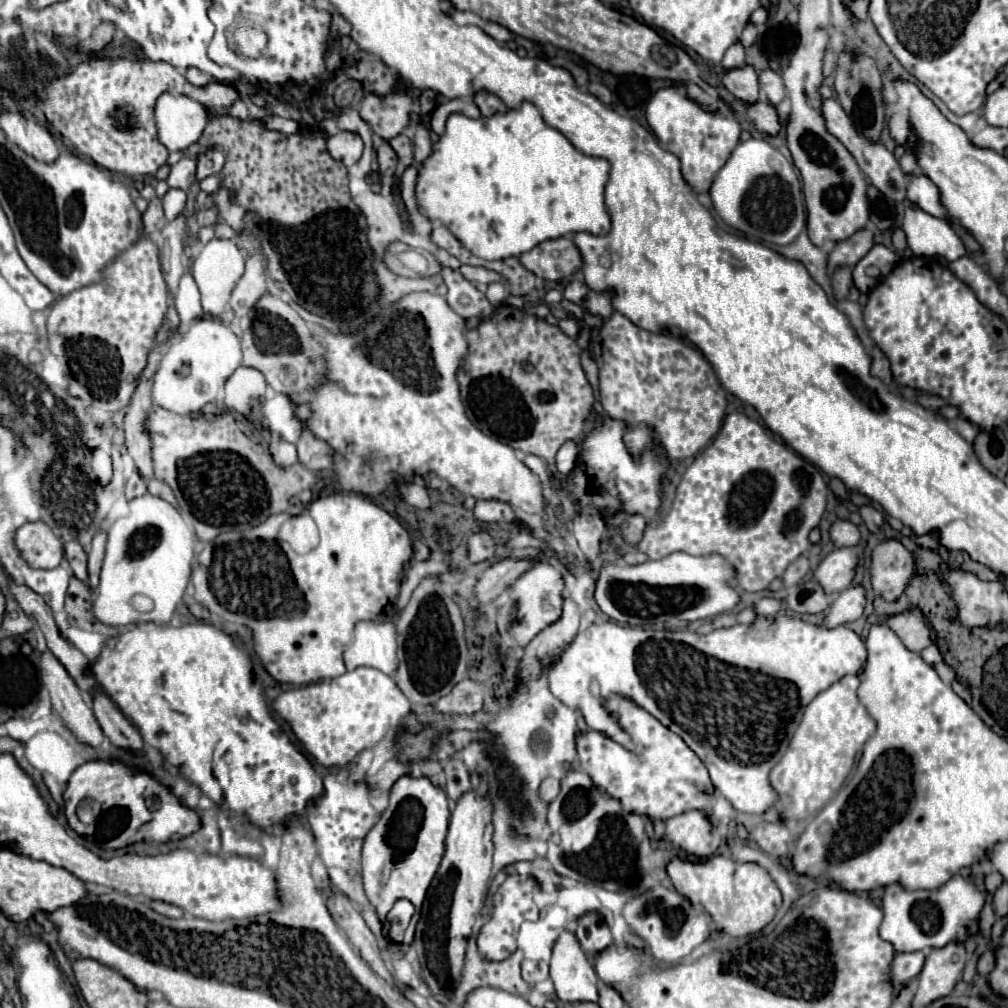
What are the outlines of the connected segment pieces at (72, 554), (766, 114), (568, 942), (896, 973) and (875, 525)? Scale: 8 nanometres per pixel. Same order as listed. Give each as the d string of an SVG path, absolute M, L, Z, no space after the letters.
M75 541L65 543L63 545L63 555L65 555L65 561L69 563L73 575L79 581L87 581L87 555L85 555L83 547L77 545Z
M755 101L753 105L749 105L749 103L743 103L743 105L745 105L745 111L747 111L753 127L759 133L765 133L765 135L779 133L781 123L779 123L779 113L777 113L775 105L767 103L767 101Z
M563 931L551 955L551 979L563 1003L597 1001L597 973L593 961L581 949L575 933Z
M913 951L913 953L897 953L891 963L891 985L893 985L893 997L901 993L907 985L917 981L921 969L925 963L925 953Z
M863 505L863 507L859 507L859 513L861 513L861 517L863 517L863 521L865 521L865 525L867 525L869 531L875 533L875 531L883 525L883 515L881 515L881 511L877 511L873 505Z

